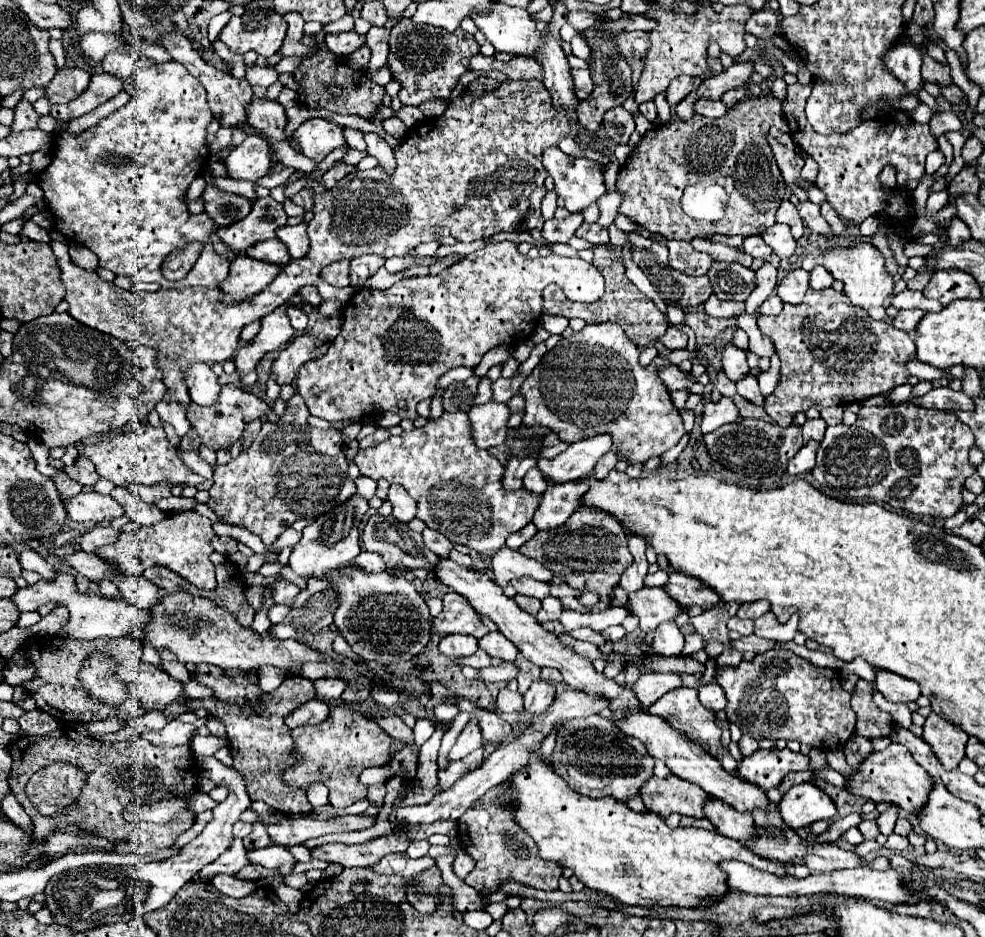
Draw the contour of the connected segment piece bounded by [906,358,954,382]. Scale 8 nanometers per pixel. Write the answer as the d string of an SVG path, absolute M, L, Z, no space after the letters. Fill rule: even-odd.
M916 358L908 361L906 363L906 367L908 368L911 376L916 376L919 379L927 380L930 382L934 381L935 378L945 378L950 382L954 378L949 373L933 366L931 367L926 363L922 363Z

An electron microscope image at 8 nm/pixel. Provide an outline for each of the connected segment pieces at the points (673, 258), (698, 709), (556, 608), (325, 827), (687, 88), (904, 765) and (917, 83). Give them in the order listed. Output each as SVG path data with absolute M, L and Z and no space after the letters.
M670 240L666 246L670 250L670 266L676 268L678 272L700 276L700 274L706 274L712 266L712 258L708 254L696 252L690 242Z
M676 688L676 690L670 690L668 694L664 694L656 704L652 704L648 708L648 712L656 714L656 716L664 716L664 720L672 720L672 724L676 724L676 728L680 728L690 740L696 740L708 754L716 756L720 760L720 764L728 770L728 772L736 772L738 764L736 760L730 756L728 748L724 748L720 744L720 728L716 724L716 716L714 712L708 712L708 708L704 708L698 700L698 692L696 688Z
M548 596L548 598L542 600L542 610L538 612L536 618L538 618L538 622L546 622L546 620L558 620L560 614L562 614L562 604L560 604L560 600Z
M356 814L356 816L336 816L330 820L312 818L286 818L278 824L268 824L268 836L272 844L296 846L310 838L320 838L324 834L342 834L352 830L364 830L376 824L376 816Z
M678 76L676 80L672 80L672 84L666 90L668 96L668 104L676 106L678 102L682 102L690 92L694 92L700 86L700 78L692 78L692 76Z
M890 744L880 752L872 752L846 780L846 790L850 794L862 796L872 802L890 802L912 814L916 814L924 806L930 788L932 778L928 776L928 772L924 772L924 768L920 768L920 764L916 764L916 760L912 760L912 754L902 744Z
M896 44L882 56L882 66L896 76L910 94L918 96L920 102L928 104L932 110L936 110L936 100L922 88L920 78L920 66L922 66L922 54L910 46L910 44Z

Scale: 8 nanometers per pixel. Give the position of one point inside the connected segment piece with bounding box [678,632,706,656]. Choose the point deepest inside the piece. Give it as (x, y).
(694, 642)

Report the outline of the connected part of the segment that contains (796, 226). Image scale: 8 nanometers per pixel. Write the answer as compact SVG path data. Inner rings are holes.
M782 200L778 212L776 212L776 222L790 226L792 236L798 240L804 232L804 222L800 220L800 214L796 212L796 206L790 200Z

